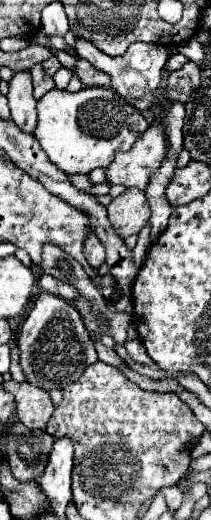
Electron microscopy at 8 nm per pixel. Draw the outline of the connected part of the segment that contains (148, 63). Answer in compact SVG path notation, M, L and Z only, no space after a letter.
M75 37L75 49L77 49L81 59L87 59L99 71L105 71L111 77L111 87L117 91L117 95L121 95L129 103L135 103L137 99L151 103L153 93L157 95L157 87L161 87L163 65L169 59L169 51L165 47L149 45L149 43L131 45L123 57L109 57L103 51L99 51L95 47L95 43L91 43L87 39L81 39L81 37Z

